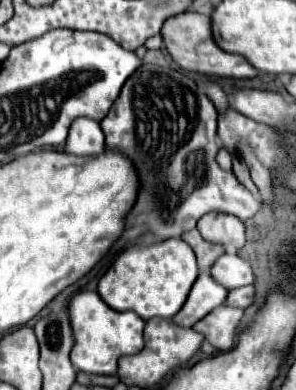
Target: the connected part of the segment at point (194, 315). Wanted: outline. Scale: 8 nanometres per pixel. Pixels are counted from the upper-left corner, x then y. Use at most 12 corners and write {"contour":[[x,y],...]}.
{"contour":[[201,272],[181,312],[171,320],[189,328],[225,304],[227,290]]}

